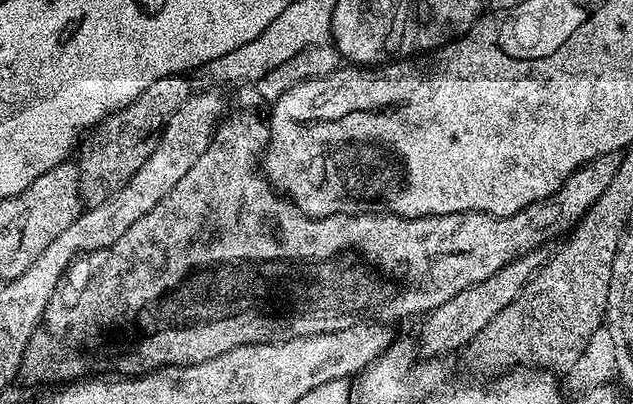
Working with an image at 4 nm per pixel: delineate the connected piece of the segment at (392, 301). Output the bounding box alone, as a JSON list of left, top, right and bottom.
[21,111,617,385]

